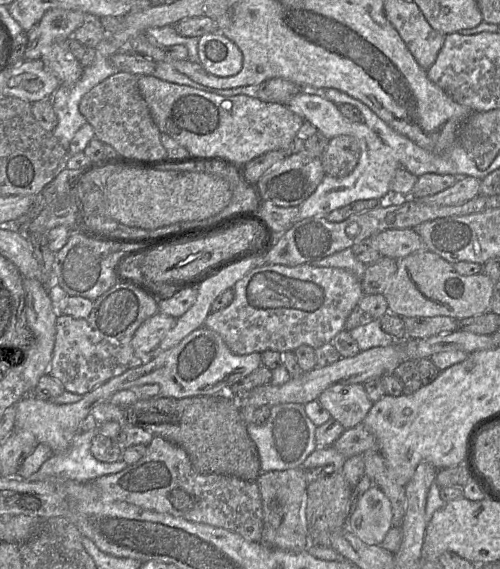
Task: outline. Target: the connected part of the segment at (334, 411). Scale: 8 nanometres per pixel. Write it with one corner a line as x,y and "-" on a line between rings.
363,384
332,385
317,400
345,430
362,423
373,405

